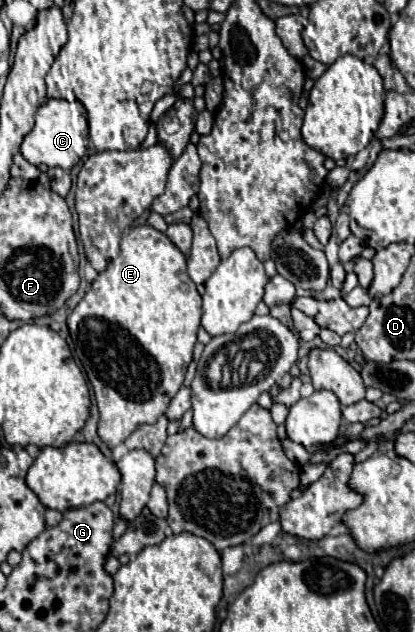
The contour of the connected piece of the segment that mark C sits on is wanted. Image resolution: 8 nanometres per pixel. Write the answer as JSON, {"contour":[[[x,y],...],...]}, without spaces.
{"contour":[[[47,100],[35,116],[35,128],[25,136],[21,144],[21,154],[27,162],[39,166],[45,164],[49,168],[71,170],[87,152],[89,128],[87,128],[87,112],[79,101]]]}

